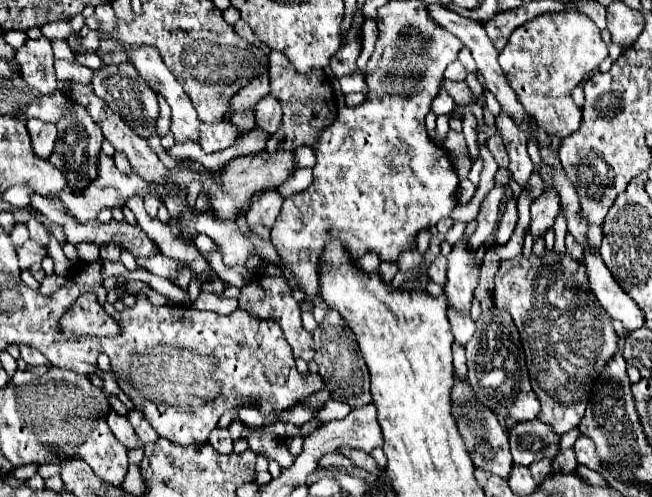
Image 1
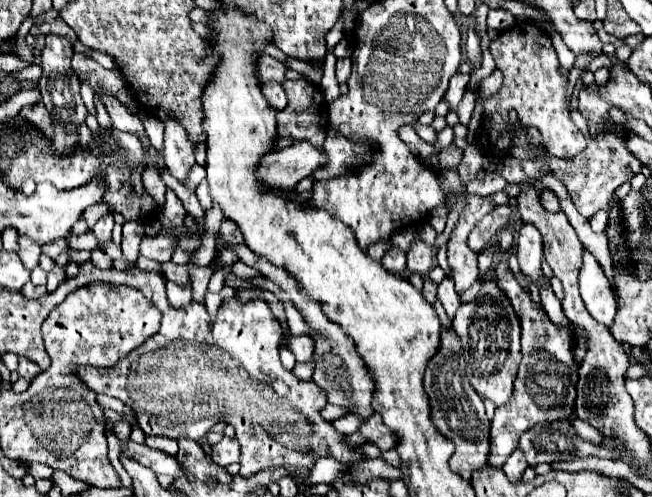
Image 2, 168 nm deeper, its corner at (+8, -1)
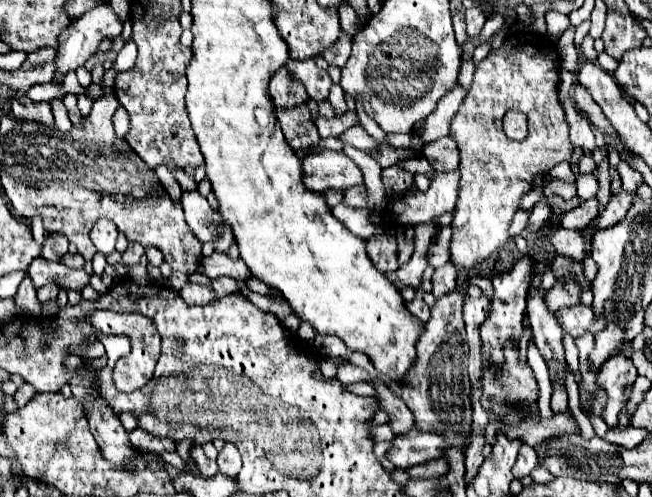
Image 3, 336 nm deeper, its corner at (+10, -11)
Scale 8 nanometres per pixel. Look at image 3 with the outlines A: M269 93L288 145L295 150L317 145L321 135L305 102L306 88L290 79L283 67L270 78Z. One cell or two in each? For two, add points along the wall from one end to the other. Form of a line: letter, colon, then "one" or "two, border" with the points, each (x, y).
A: two, border (305, 102), (291, 107), (275, 108)

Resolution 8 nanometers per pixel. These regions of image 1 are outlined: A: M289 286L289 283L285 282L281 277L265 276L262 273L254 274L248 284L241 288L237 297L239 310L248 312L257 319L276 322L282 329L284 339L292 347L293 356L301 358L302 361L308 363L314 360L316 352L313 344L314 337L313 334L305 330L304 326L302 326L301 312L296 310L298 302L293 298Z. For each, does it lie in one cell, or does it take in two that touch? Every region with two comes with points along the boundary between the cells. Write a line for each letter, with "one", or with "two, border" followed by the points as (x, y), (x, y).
A: one

